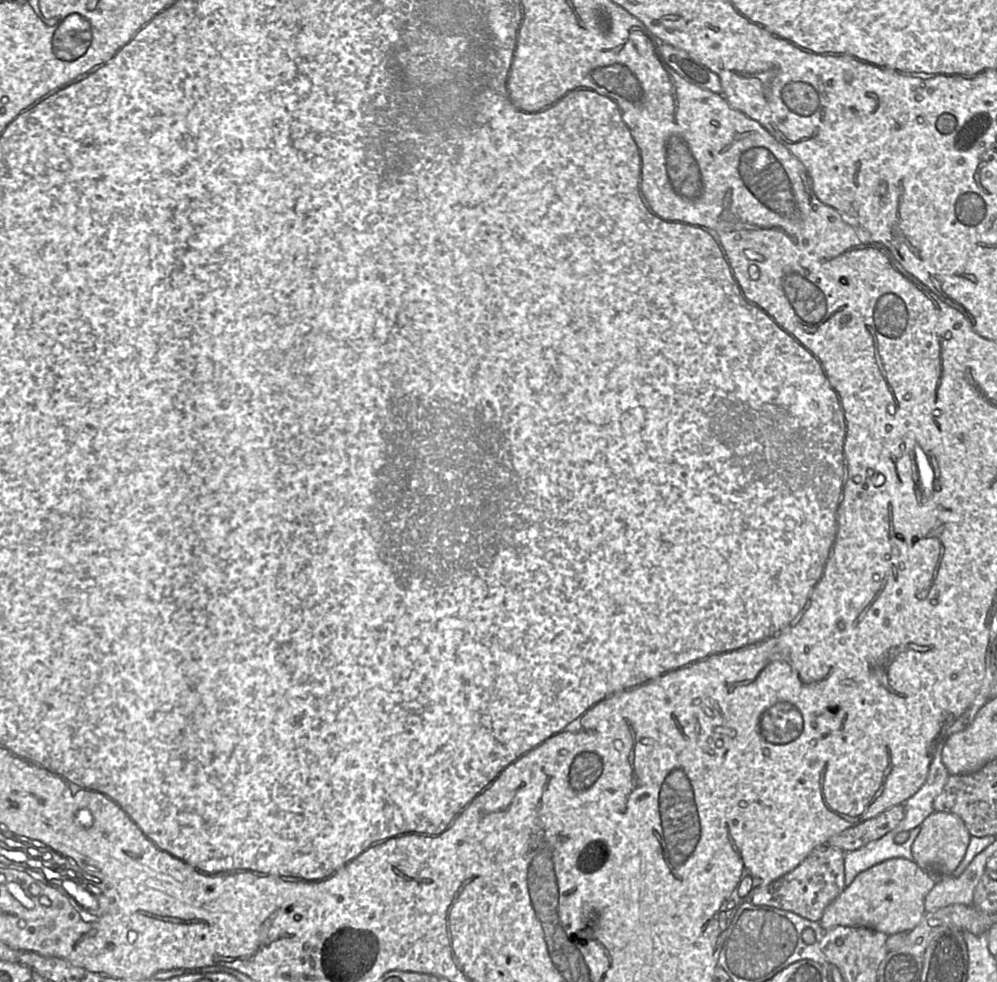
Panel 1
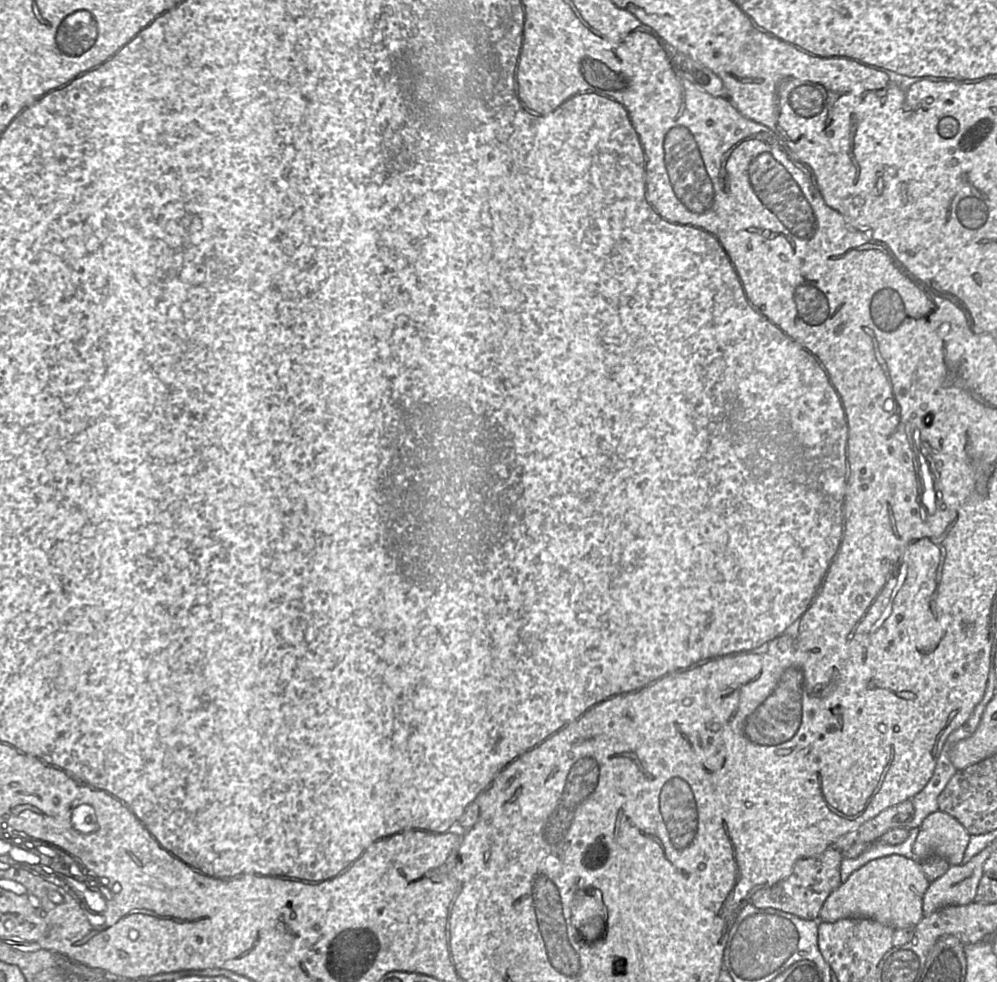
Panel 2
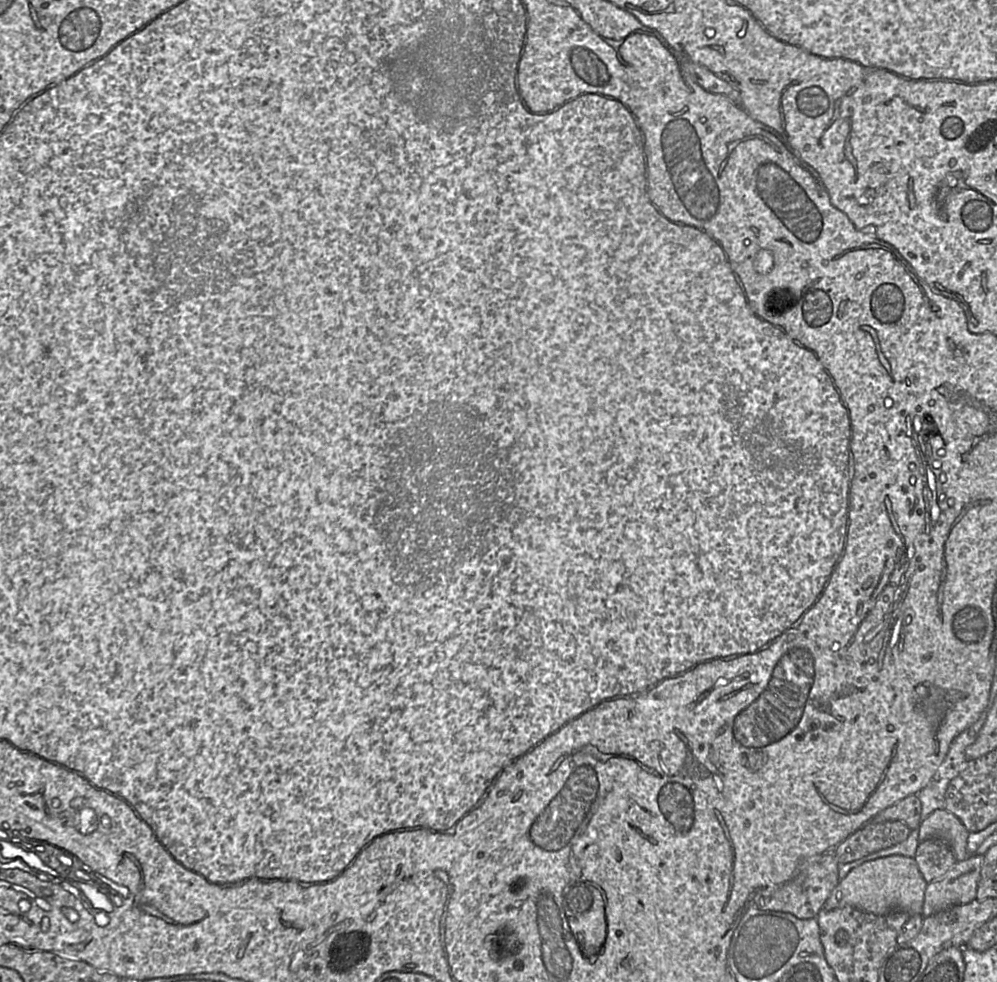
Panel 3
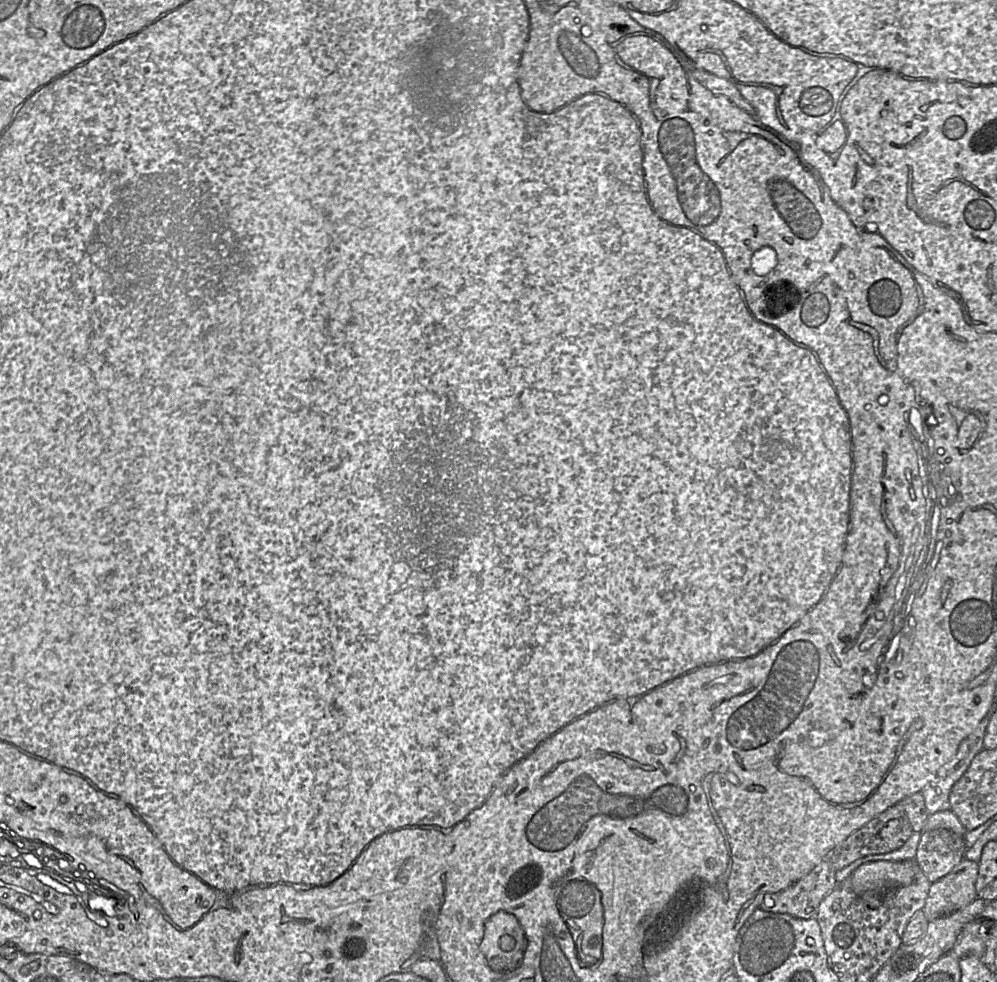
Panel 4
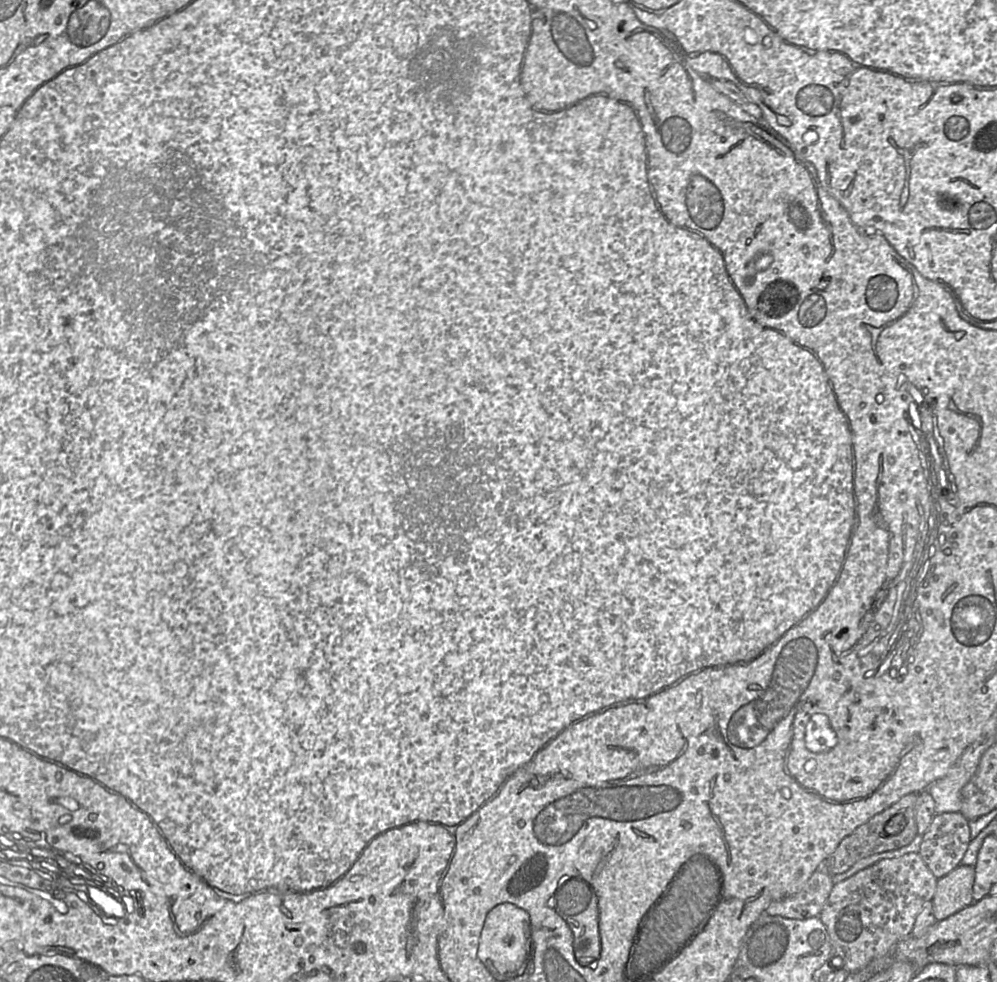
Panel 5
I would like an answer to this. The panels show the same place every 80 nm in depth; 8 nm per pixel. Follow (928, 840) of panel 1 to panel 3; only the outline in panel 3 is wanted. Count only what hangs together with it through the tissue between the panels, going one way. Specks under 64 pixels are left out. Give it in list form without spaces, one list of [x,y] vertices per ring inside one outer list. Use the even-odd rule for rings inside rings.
[[[938,809],[932,812],[919,826],[919,842],[930,838],[945,841],[954,853],[957,861],[968,858],[967,839],[969,831],[951,812]]]

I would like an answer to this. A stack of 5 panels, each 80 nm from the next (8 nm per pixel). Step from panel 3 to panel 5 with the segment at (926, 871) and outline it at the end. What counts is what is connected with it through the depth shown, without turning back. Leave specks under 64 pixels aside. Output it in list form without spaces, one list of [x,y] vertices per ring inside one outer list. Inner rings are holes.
[[[960,812],[935,814],[918,854],[940,879],[961,864],[970,841],[969,822]]]

